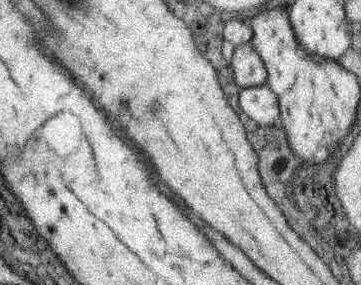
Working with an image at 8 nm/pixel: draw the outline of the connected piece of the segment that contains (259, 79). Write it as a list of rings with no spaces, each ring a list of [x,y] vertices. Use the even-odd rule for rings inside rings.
[[[249,42],[237,46],[231,60],[232,75],[240,88],[259,87],[266,83],[266,68]]]

